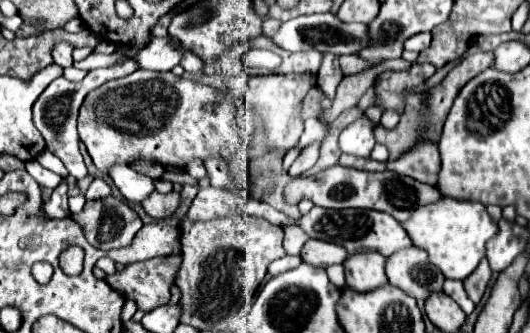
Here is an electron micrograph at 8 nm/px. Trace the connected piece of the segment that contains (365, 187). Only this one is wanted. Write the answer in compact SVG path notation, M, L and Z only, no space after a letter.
M333 166L329 170L323 170L315 176L299 176L299 178L289 178L289 182L283 186L283 200L289 206L297 206L303 198L313 200L315 206L321 208L373 208L379 212L387 212L399 222L405 222L411 218L411 214L425 204L437 202L441 198L439 190L435 186L417 182L407 176L399 176L393 172L363 172L355 168L343 168L343 166Z

